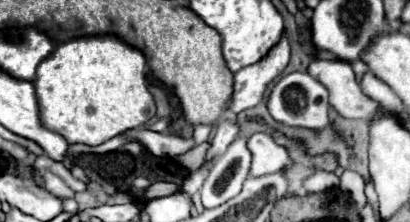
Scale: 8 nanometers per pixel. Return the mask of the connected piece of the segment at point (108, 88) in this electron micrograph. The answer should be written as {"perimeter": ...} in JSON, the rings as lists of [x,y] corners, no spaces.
{"perimeter":[[[86,35],[60,43],[36,71],[36,97],[42,125],[62,135],[70,145],[102,145],[108,139],[146,125],[156,115],[156,103],[146,83],[146,57],[118,35]]]}

